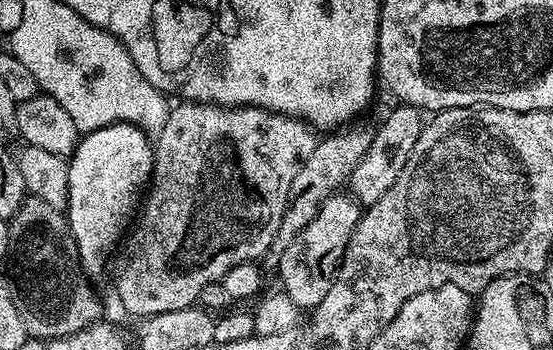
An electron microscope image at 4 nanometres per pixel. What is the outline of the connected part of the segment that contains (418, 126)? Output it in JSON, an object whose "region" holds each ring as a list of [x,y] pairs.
{"region":[[[400,104],[395,108],[397,110],[385,116],[380,127],[375,127],[370,148],[366,148],[366,156],[358,160],[358,168],[354,168],[346,183],[347,193],[364,208],[373,206],[387,192],[390,184],[398,180],[398,172],[406,168],[406,160],[410,152],[414,152],[414,144],[418,144],[418,136],[425,124],[421,111],[415,106]]]}

